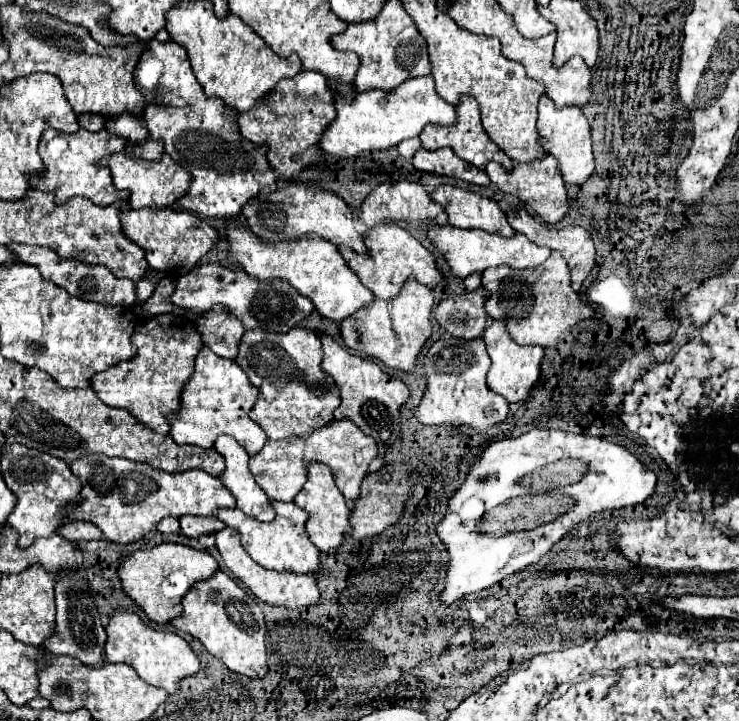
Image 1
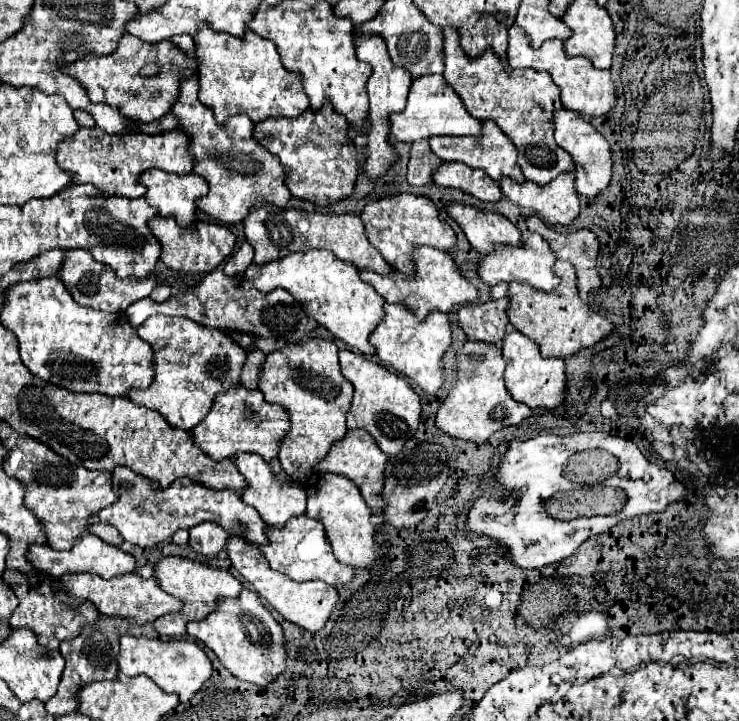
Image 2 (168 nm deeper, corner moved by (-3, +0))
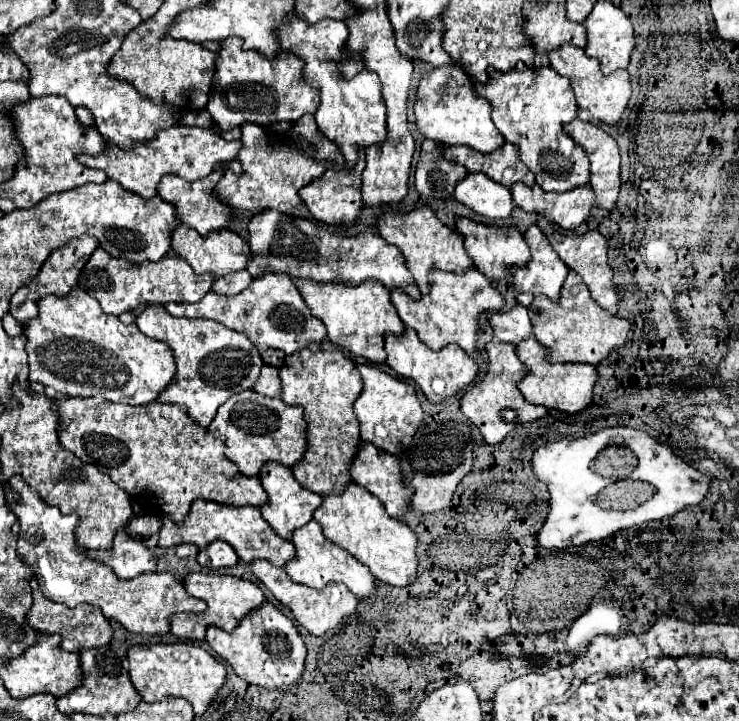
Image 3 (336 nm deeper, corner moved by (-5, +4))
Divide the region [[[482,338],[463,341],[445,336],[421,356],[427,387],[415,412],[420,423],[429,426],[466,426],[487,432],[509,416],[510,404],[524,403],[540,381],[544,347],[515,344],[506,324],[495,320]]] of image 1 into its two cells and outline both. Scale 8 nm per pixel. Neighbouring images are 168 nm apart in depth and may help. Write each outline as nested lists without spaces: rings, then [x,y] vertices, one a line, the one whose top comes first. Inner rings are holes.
[[[498,320],[493,321],[492,324],[491,327],[485,328],[482,334],[482,340],[485,340],[491,362],[486,383],[491,391],[505,397],[508,403],[524,403],[540,381],[544,347],[517,345],[511,338],[506,324]]]
[[[445,336],[430,346],[421,356],[427,374],[427,387],[414,414],[420,423],[466,426],[484,433],[507,420],[510,403],[502,395],[491,391],[486,383],[491,362],[485,340],[463,341]]]

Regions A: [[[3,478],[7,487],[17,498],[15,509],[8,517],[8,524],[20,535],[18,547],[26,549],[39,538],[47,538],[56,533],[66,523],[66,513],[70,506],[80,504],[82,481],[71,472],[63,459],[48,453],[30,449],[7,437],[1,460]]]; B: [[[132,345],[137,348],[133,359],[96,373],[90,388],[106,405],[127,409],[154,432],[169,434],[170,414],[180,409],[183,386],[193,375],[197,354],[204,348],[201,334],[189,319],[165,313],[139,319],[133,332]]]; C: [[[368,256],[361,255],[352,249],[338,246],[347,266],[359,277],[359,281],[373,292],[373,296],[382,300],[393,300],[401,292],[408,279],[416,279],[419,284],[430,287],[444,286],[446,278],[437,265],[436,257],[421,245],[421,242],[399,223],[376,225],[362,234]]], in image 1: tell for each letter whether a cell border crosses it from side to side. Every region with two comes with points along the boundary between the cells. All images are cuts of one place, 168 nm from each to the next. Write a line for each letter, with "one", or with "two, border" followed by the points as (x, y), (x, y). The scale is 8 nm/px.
A: one
B: one
C: one

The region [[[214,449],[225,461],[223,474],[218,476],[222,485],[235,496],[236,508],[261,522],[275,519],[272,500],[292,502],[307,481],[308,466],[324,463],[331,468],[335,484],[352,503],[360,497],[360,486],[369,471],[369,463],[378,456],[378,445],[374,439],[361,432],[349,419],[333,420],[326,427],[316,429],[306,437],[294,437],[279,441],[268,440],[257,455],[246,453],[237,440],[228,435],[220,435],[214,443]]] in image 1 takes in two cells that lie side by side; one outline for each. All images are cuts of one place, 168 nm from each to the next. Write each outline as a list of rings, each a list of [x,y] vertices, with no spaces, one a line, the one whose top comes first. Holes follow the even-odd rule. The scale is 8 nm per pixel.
[[[349,419],[333,420],[326,427],[316,429],[306,437],[294,437],[279,441],[268,440],[257,455],[251,456],[249,469],[263,492],[272,500],[292,502],[307,481],[308,466],[324,463],[331,468],[335,484],[352,503],[360,497],[360,486],[369,471],[369,463],[378,456],[379,447],[374,439],[361,432]]]
[[[220,435],[214,443],[214,449],[224,458],[226,466],[218,479],[235,496],[236,508],[258,521],[273,521],[275,510],[272,499],[259,487],[249,469],[251,456],[237,444],[237,440],[228,435]]]

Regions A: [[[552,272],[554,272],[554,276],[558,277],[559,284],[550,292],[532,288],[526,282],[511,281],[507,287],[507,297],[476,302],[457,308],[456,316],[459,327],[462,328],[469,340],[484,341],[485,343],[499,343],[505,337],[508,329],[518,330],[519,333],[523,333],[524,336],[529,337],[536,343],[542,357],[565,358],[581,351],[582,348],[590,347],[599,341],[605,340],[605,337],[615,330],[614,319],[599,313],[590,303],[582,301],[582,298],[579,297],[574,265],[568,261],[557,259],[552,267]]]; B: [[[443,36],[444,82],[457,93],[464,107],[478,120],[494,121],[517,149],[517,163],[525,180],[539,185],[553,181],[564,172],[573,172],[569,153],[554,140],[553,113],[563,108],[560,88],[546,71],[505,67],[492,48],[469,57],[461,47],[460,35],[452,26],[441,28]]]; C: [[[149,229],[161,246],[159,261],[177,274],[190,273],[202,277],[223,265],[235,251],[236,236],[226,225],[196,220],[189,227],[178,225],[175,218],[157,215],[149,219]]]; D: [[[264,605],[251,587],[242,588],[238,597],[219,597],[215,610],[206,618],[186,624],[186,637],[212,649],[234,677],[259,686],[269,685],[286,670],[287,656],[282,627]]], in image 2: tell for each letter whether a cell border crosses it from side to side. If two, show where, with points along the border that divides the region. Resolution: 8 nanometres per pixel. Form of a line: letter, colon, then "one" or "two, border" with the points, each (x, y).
A: two, border (507, 297), (508, 305), (505, 314), (510, 328)
B: one
C: one
D: one

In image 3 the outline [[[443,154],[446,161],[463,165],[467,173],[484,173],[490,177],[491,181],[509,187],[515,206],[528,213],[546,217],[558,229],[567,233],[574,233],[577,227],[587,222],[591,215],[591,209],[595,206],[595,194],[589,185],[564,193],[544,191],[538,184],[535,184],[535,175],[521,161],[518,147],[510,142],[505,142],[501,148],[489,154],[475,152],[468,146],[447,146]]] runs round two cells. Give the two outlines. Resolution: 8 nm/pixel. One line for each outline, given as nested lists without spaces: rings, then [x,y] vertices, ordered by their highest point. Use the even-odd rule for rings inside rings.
[[[510,142],[489,154],[475,152],[468,146],[447,146],[443,154],[446,161],[463,165],[467,173],[484,173],[499,185],[535,184],[535,175],[521,161],[518,147]]]
[[[517,183],[509,187],[512,193],[513,204],[528,213],[539,214],[549,219],[550,222],[567,233],[574,233],[577,227],[580,227],[587,219],[590,218],[591,209],[595,206],[595,194],[589,185],[581,188],[566,191],[564,193],[546,192],[538,184],[528,187],[523,183]]]

